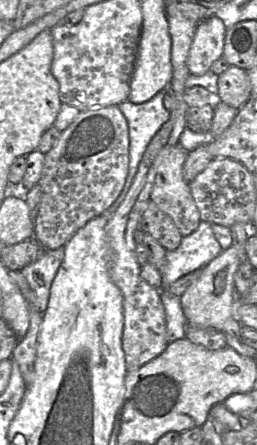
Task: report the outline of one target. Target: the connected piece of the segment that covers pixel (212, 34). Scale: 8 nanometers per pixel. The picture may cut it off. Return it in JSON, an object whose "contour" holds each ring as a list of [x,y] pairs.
{"contour":[[[212,16],[197,24],[189,50],[187,65],[190,73],[202,76],[214,61],[223,56],[226,27],[223,21]]]}

